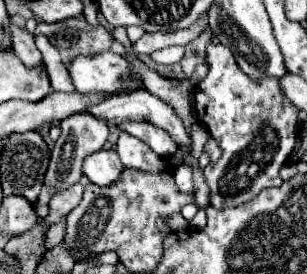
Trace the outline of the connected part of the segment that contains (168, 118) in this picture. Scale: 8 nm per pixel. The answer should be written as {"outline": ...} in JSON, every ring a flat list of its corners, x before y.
{"outline":[[145,89,129,93,129,95,117,95,117,97,105,99,103,103,89,107,87,111,105,119,111,125,117,125,121,121,145,119,145,121,151,121,151,123,159,125,161,129,165,129,181,149,189,147,189,143,191,143,181,119,175,115,175,111,167,103,163,103,159,97,151,95]]}

